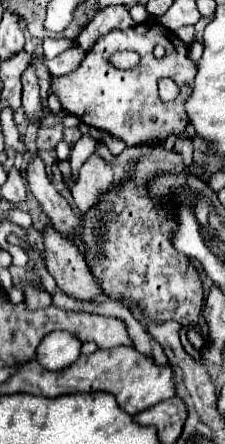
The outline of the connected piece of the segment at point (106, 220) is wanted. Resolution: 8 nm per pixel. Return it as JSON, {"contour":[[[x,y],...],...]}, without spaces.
{"contour":[[[103,142],[99,144],[99,154],[113,168],[115,188],[83,216],[81,238],[85,246],[89,246],[87,262],[91,272],[109,298],[133,298],[133,302],[141,302],[145,312],[153,314],[159,322],[175,320],[187,328],[195,326],[203,306],[199,274],[189,258],[177,254],[169,242],[169,230],[175,226],[173,216],[165,214],[165,210],[157,212],[157,206],[145,198],[145,178],[149,178],[153,170],[185,170],[181,156],[175,152],[167,154],[161,144],[125,148],[121,156],[115,158]]]}

